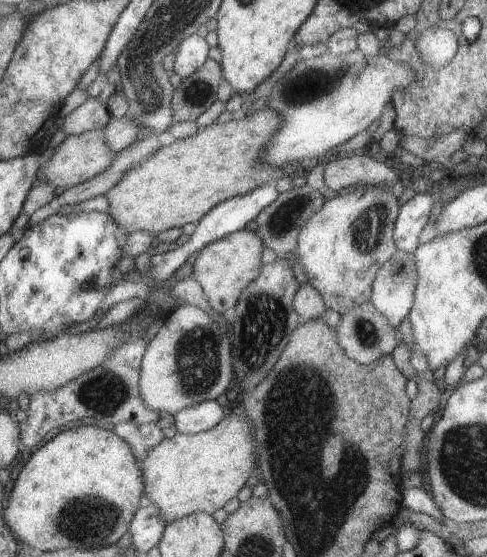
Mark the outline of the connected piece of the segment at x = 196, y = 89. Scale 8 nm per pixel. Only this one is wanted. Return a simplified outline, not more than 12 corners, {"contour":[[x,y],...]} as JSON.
{"contour":[[210,58],[181,79],[172,122],[194,121],[217,99],[221,67]]}

